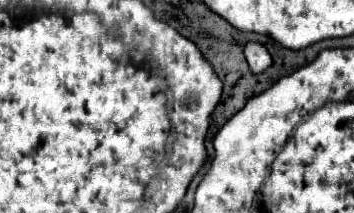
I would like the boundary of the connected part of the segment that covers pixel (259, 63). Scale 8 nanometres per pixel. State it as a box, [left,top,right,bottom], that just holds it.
[244,42,272,74]

